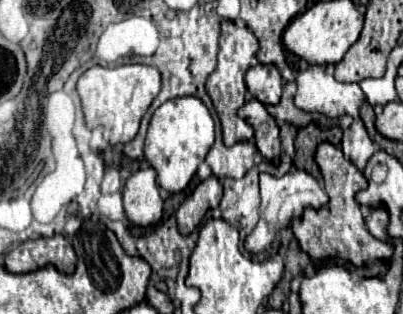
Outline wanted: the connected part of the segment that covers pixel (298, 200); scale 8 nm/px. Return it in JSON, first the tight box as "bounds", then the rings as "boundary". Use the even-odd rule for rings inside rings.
{"bounds":[245,170,327,254],"boundary":[[[295,170],[295,172],[287,172],[285,176],[277,178],[271,174],[261,172],[259,174],[259,182],[261,182],[261,218],[259,224],[255,226],[255,230],[245,238],[245,248],[251,254],[263,252],[275,238],[275,234],[289,226],[289,222],[302,216],[305,208],[313,206],[313,208],[321,208],[327,204],[327,194],[323,190],[323,186],[305,170]]]}

